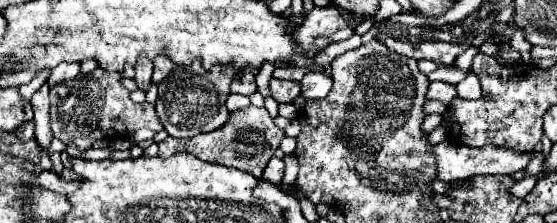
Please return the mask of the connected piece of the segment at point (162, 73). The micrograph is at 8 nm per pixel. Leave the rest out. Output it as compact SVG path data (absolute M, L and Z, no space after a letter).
M166 55L154 57L154 75L152 75L152 81L160 83L162 79L166 79L166 75L172 71L172 67L174 67L174 63L170 61L170 57L166 57Z

